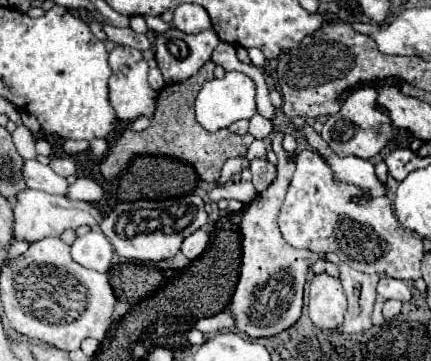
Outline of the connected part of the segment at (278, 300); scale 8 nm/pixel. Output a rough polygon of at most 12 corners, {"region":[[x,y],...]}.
{"region":[[272,136],[276,180],[244,210],[234,326],[270,338],[302,314],[308,268],[278,212],[296,162]]}

